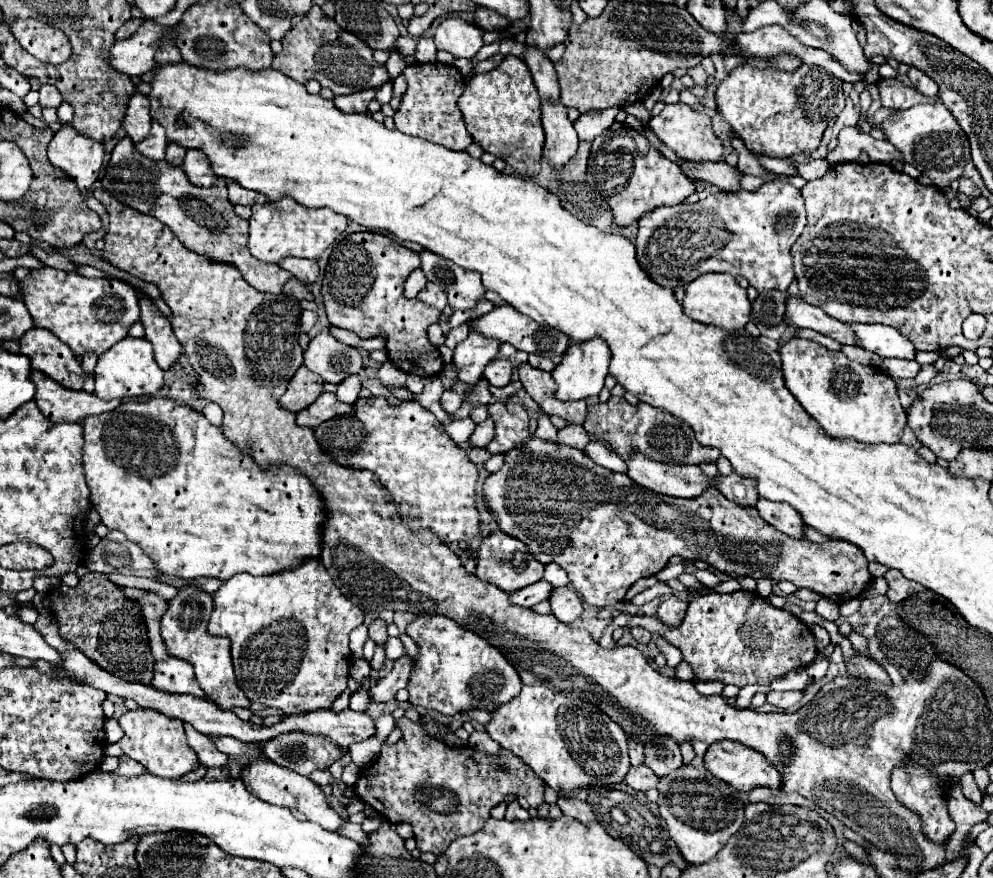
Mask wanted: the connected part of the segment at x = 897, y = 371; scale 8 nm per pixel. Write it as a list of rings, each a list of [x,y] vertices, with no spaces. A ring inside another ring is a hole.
[[[884,360],[882,368],[892,374],[892,378],[916,378],[920,372],[920,364],[916,360]]]

